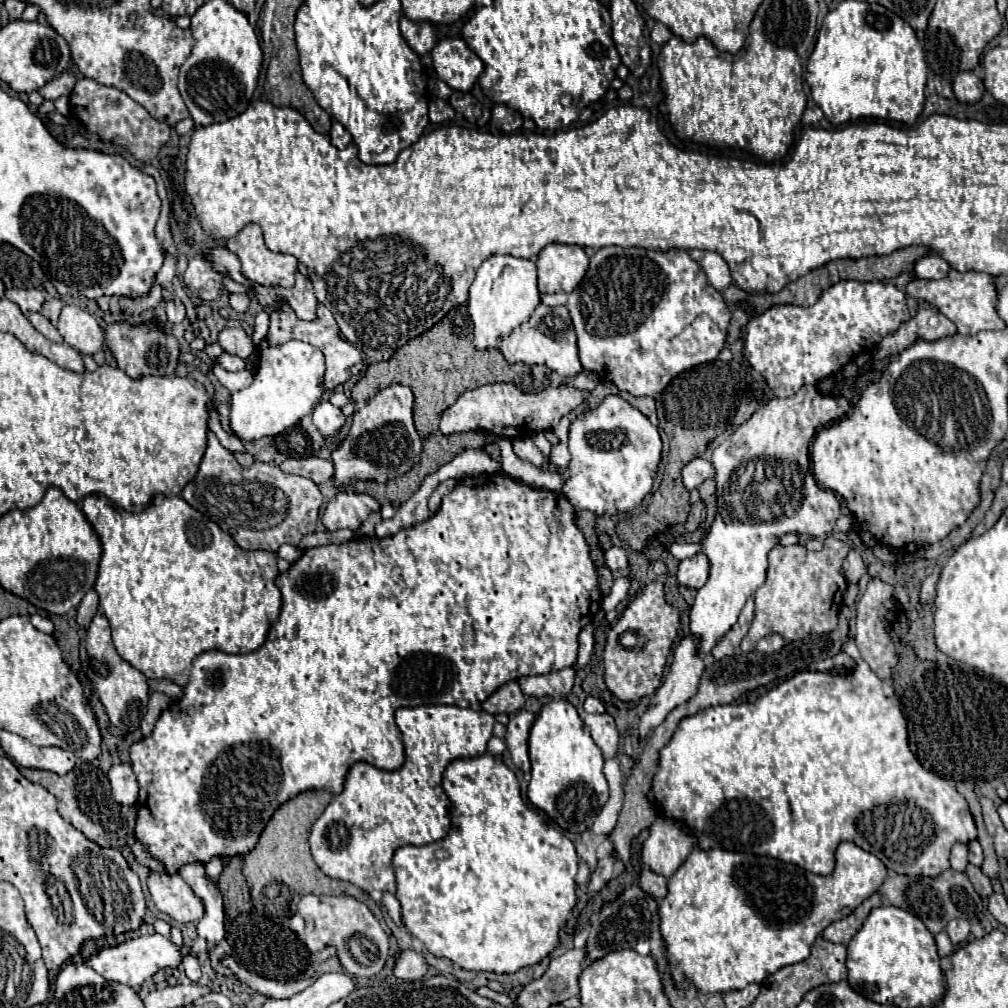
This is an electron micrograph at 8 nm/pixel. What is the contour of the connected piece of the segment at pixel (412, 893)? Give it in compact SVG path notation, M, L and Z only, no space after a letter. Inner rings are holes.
M483 753L479 757L471 757L471 759L451 761L443 773L443 789L451 801L451 829L445 837L445 845L443 845L443 839L433 841L429 845L421 845L421 847L405 845L405 847L399 847L393 855L393 867L395 867L395 877L397 877L395 897L401 903L401 915L405 915L405 927L409 929L409 933L415 939L419 939L427 947L429 953L433 953L435 957L445 957L445 959L457 963L465 971L515 973L527 965L539 963L543 957L547 957L559 945L559 931L565 925L567 917L571 915L571 911L577 903L573 877L577 875L579 857L575 853L573 843L557 827L553 827L551 821L547 821L535 809L525 805L525 801L521 799L519 781L515 779L515 773L501 759L497 759L489 753Z

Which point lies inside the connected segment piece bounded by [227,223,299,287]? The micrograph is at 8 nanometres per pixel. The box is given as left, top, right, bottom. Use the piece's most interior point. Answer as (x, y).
(259, 264)

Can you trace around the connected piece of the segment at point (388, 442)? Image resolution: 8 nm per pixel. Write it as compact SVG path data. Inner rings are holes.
M391 385L371 397L367 405L353 415L347 439L331 455L335 465L335 485L357 479L387 483L389 479L407 473L419 461L421 451L422 441L413 425L413 393L405 385Z

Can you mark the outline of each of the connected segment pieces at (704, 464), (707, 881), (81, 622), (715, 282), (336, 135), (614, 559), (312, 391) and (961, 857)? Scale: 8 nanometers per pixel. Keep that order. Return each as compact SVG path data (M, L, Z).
M695 457L693 461L689 461L685 467L683 467L683 483L685 487L691 491L695 487L699 487L705 479L713 477L715 471L713 471L713 465L701 457Z
M855 843L837 847L835 871L827 877L809 873L797 865L771 857L733 853L723 849L693 849L685 863L673 873L667 885L667 897L659 903L661 937L665 943L667 971L677 989L685 981L699 993L729 993L749 983L763 983L769 975L785 965L805 961L813 941L833 921L851 915L865 899L879 891L887 867L873 853L863 851Z
M91 589L83 597L83 601L79 603L79 607L77 607L77 619L75 619L77 625L83 627L83 629L87 629L89 623L93 621L93 617L97 615L97 611L99 611L99 595L97 595L95 589Z
M693 249L693 251L689 251L689 255L691 255L693 261L697 261L697 263L701 265L701 269L705 271L709 283L711 283L715 289L723 291L723 289L727 289L727 285L733 283L731 273L729 273L729 267L727 267L725 259L723 259L719 253Z
M333 122L330 130L331 143L338 149L344 149L350 142L351 136L339 122Z
M611 547L609 551L605 551L605 563L611 569L611 573L615 571L623 571L627 569L627 551L623 547Z
M261 339L259 343L259 367L253 375L253 383L241 391L235 391L231 395L231 429L241 439L261 439L261 437L273 437L279 433L285 433L289 427L297 425L311 409L321 401L321 395L325 393L323 387L323 373L325 373L325 361L323 353L305 343L305 341L287 341L283 345L271 345L267 339Z
M957 843L953 849L951 849L951 867L955 871L965 871L967 867L967 845L963 843Z

